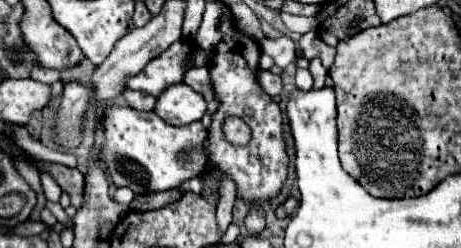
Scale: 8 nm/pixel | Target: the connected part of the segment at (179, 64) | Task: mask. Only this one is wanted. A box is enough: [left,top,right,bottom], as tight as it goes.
[127,39,191,97]

